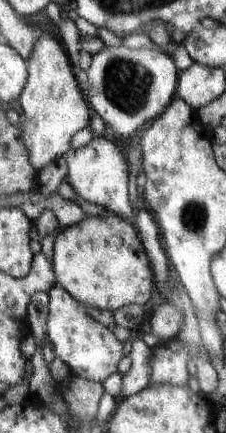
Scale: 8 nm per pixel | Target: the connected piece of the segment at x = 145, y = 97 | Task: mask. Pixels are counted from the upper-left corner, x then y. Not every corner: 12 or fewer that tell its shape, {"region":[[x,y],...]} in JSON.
{"region":[[103,47],[89,100],[119,136],[176,96],[178,69],[155,47]]}

